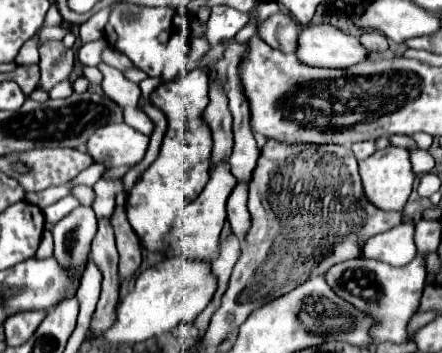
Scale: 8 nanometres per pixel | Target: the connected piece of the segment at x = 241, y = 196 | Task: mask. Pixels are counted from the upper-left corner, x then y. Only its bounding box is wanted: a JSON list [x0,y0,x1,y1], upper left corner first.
[227,182,251,242]

